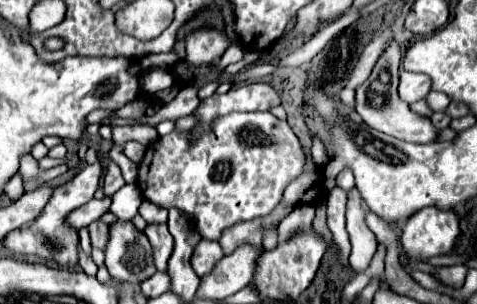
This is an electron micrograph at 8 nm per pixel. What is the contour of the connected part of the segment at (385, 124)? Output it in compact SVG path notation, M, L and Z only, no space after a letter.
M391 39L385 47L385 51L381 53L381 57L377 59L369 79L357 89L355 99L357 99L357 113L361 115L361 119L377 129L383 131L391 137L397 137L401 141L411 141L411 143L433 143L437 139L437 129L431 125L431 121L427 117L415 115L407 103L403 103L397 95L397 85L399 85L399 65L401 65L401 47L395 39Z

